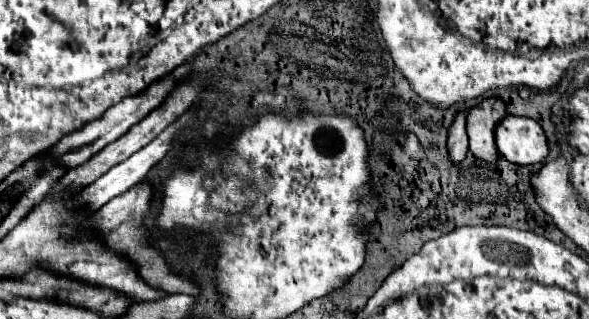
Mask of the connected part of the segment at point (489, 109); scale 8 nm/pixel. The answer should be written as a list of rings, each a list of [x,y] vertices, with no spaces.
[[[485,98],[467,114],[469,150],[481,160],[497,160],[497,146],[493,128],[505,116],[505,102],[501,98]]]

